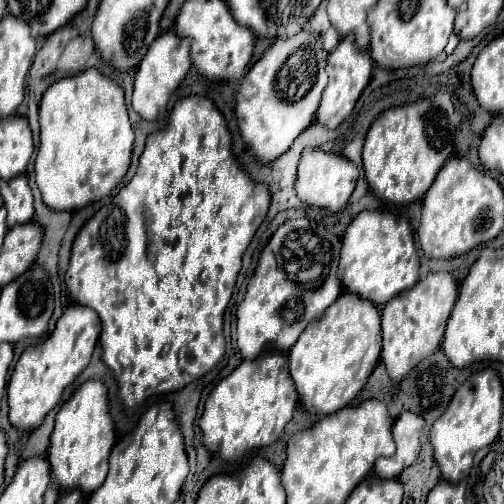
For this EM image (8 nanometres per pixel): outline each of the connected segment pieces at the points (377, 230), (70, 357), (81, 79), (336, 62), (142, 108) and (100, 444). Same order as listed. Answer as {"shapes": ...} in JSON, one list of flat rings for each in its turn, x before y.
{"shapes":[[[362,211,348,225,342,237,338,263,338,279,348,291,380,305,414,287,418,281,418,271,420,261,414,249,414,235,406,215,394,215,390,211]],[[70,305,58,319,56,329,46,337,46,341,42,341,42,345,30,345,24,349,8,383,10,423,16,429,36,429,42,423,48,411,60,401,62,391,90,363,98,335,100,319,96,311,82,305]],[[86,69,74,77,52,83,40,101,40,149,36,155,36,185,42,201,56,211,76,211,106,197,128,173,134,145,134,131,128,121,124,89,96,69]],[[346,35,338,47,330,53,328,57,328,63,326,63,326,73,328,73,328,87,324,89,324,95,322,95,322,103,318,107,318,113,316,113,316,121,326,125,328,129,334,129,338,127,354,109,354,103,358,101,360,93,364,91,364,87,368,85,370,81,370,75,372,75,372,57,368,55,368,51,360,51,356,47,356,41,352,39,352,35]],[[166,31,156,37,156,43,148,47,148,55,140,61,140,67,136,69,134,77,134,95,132,95,132,109,142,119,156,119,168,105,168,99,172,91,182,83,188,69,192,67,190,57,190,39,178,37,172,31]],[[90,379,60,407,56,425,50,435,48,463,54,483,60,489,78,489,84,493,96,491,108,473,108,455,114,445,114,423,110,417,108,391,102,381]]]}

